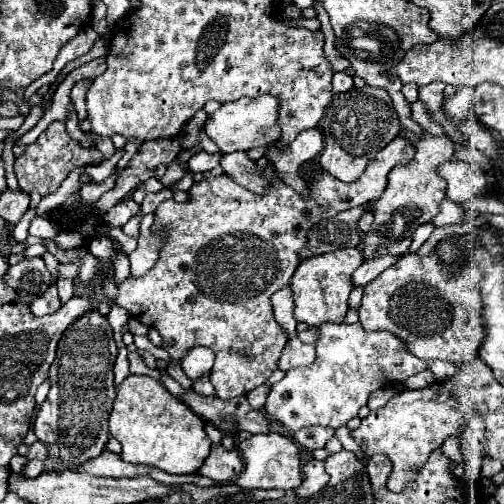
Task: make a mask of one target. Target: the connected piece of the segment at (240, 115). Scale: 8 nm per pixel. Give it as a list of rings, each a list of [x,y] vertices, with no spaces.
[[[263,94],[261,98],[239,98],[235,102],[223,104],[205,122],[205,132],[223,154],[273,146],[277,138],[281,138],[281,130],[277,130],[277,98]]]

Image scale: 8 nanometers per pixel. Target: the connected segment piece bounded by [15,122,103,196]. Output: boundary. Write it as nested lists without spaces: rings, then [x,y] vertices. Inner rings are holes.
[[[51,122],[47,130],[41,132],[41,136],[27,146],[23,156],[15,160],[15,174],[21,190],[37,190],[41,196],[55,192],[61,182],[69,176],[69,172],[77,166],[87,166],[91,162],[101,162],[103,154],[97,148],[81,148],[77,142],[73,142],[65,130],[63,122]]]

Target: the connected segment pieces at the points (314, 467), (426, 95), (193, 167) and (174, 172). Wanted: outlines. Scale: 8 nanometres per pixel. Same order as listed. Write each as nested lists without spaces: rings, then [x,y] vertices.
[[[309,460],[305,464],[305,480],[301,482],[301,486],[295,490],[299,498],[311,498],[317,492],[321,492],[329,482],[329,474],[323,468],[323,462],[319,460]]]
[[[431,82],[431,84],[423,86],[423,88],[419,88],[419,100],[425,102],[425,106],[433,114],[433,118],[439,120],[439,122],[443,122],[441,112],[439,112],[441,104],[443,104],[443,100],[441,100],[443,98],[443,88],[445,88],[443,82]]]
[[[199,152],[195,154],[187,164],[189,164],[189,170],[193,174],[199,174],[199,172],[205,172],[205,170],[211,170],[211,168],[217,168],[219,166],[219,160],[221,160],[221,152],[217,154],[207,154],[207,152]]]
[[[174,162],[168,166],[164,176],[158,178],[165,187],[170,186],[173,182],[180,180],[186,173],[183,164]]]

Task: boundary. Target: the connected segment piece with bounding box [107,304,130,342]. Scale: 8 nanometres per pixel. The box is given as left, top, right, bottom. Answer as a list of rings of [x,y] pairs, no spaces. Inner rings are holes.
[[[111,304],[110,313],[107,316],[109,324],[113,328],[113,338],[116,342],[122,341],[122,329],[130,318],[129,313],[124,308]]]

